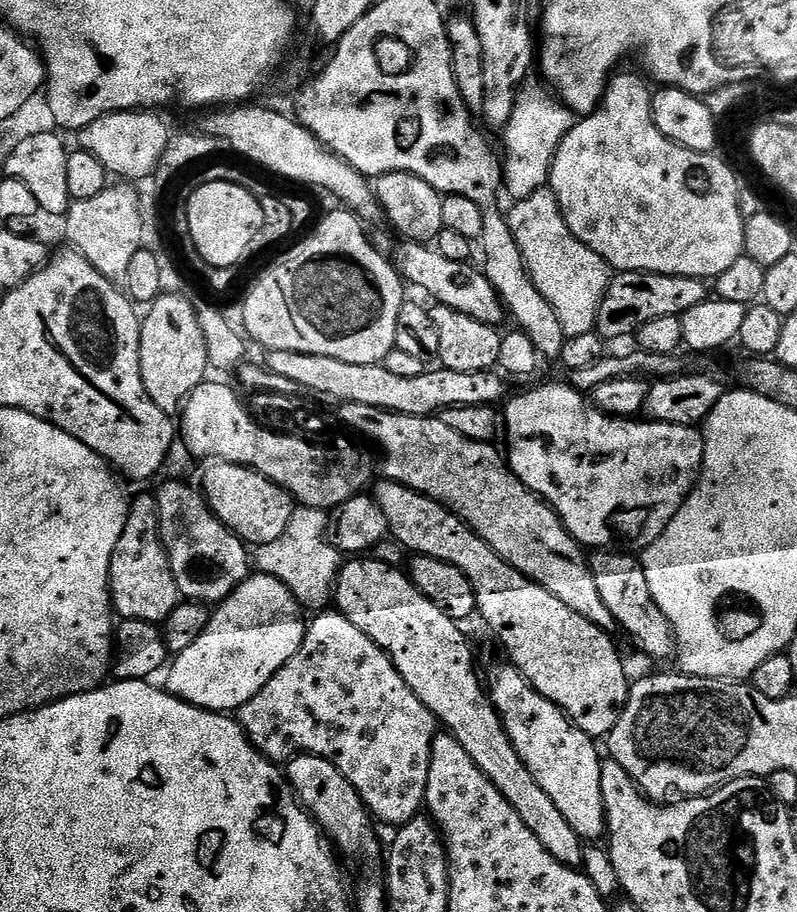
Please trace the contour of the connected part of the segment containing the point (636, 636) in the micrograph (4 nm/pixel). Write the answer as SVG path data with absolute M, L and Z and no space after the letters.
M600 550L591 557L590 563L594 582L606 610L614 614L617 625L628 631L630 639L640 652L645 652L652 660L668 660L677 655L676 635L672 633L672 623L662 614L658 602L650 594L650 582L646 582L643 563L635 555L624 550Z

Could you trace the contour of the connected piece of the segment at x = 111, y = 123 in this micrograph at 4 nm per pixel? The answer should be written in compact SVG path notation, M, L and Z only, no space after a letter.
M152 110L112 112L80 129L79 147L94 154L94 158L98 158L98 162L102 162L104 169L113 177L120 176L116 178L124 182L147 181L156 171L170 135L170 129L156 116L159 115Z

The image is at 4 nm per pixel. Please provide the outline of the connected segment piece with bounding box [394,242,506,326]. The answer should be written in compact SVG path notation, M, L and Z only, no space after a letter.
M400 242L394 263L397 272L411 287L413 284L414 287L429 292L436 304L445 304L450 310L470 314L470 318L483 324L500 326L503 325L504 316L506 320L506 309L498 290L494 290L490 278L486 278L479 267L472 268L471 263L450 262L450 258L442 258L440 252L424 242Z

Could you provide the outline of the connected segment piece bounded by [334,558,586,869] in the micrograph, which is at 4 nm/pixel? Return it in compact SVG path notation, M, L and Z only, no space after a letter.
M352 558L343 565L336 578L334 608L345 616L362 634L366 634L394 662L406 686L418 694L418 702L436 715L437 721L470 754L474 766L494 782L494 786L518 810L518 818L546 846L560 864L579 869L584 863L585 841L562 818L558 806L550 802L546 790L538 786L534 774L526 770L514 742L504 729L504 723L492 704L489 693L480 685L476 673L476 656L461 625L446 614L399 567L384 565L369 558Z

